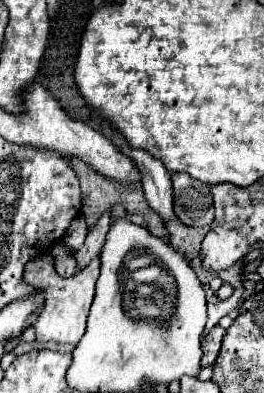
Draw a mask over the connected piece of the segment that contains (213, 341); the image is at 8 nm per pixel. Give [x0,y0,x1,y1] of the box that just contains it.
[202,325,224,367]

